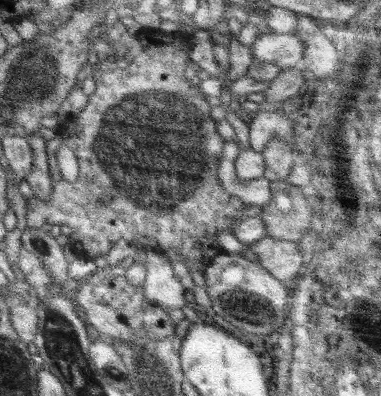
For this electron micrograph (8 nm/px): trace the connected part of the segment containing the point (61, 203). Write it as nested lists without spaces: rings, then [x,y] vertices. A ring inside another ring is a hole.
[[[118,21],[113,26],[108,26],[105,24],[101,25],[101,33],[106,33],[106,37],[110,37],[110,43],[114,43],[118,47],[118,55],[132,55],[132,63],[124,69],[112,69],[112,71],[118,71],[118,73],[108,73],[108,71],[98,71],[94,78],[92,79],[94,84],[94,91],[92,95],[89,96],[88,104],[84,107],[84,110],[76,118],[69,121],[69,130],[60,130],[59,135],[57,135],[53,141],[46,142],[46,153],[47,153],[47,163],[49,164],[50,177],[52,178],[52,195],[50,196],[50,201],[40,201],[35,194],[32,197],[27,198],[27,228],[29,229],[40,229],[44,224],[50,224],[52,226],[69,226],[72,228],[72,234],[69,235],[70,242],[69,245],[75,253],[84,253],[84,257],[92,257],[94,260],[100,256],[106,256],[106,253],[112,249],[114,243],[118,240],[126,240],[129,242],[138,241],[142,243],[145,247],[150,247],[157,249],[161,252],[167,249],[174,248],[176,253],[180,253],[184,257],[186,263],[190,263],[192,267],[196,267],[200,273],[204,276],[204,271],[207,267],[210,267],[210,263],[215,259],[220,253],[223,253],[222,249],[218,245],[218,235],[222,232],[229,232],[233,234],[236,227],[246,218],[242,214],[242,209],[246,207],[246,202],[243,202],[234,196],[224,188],[222,184],[218,182],[218,172],[216,169],[219,167],[219,159],[222,157],[223,148],[225,147],[225,140],[217,132],[217,122],[212,119],[211,107],[206,100],[205,94],[201,91],[201,88],[191,86],[190,82],[186,81],[184,70],[188,65],[192,66],[190,59],[191,51],[191,40],[184,36],[184,34],[178,32],[172,32],[171,34],[161,35],[159,31],[140,31],[137,34],[130,34],[124,24]],[[63,145],[68,146],[72,149],[72,153],[76,156],[76,161],[80,165],[79,176],[76,177],[76,181],[64,180],[64,177],[59,171],[57,165],[57,151]],[[102,189],[108,189],[112,191],[112,200],[108,202],[100,202],[100,191]],[[114,203],[120,203],[120,207],[116,207]]]

